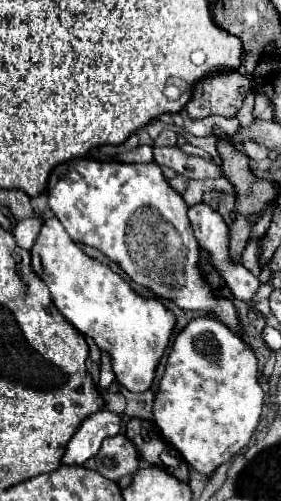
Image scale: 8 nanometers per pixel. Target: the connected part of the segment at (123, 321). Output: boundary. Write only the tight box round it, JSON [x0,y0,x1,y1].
[31,217,175,393]

